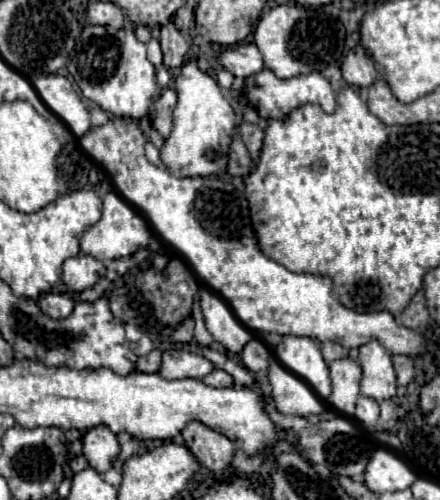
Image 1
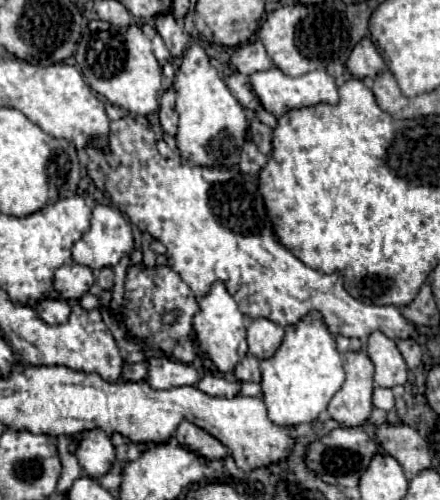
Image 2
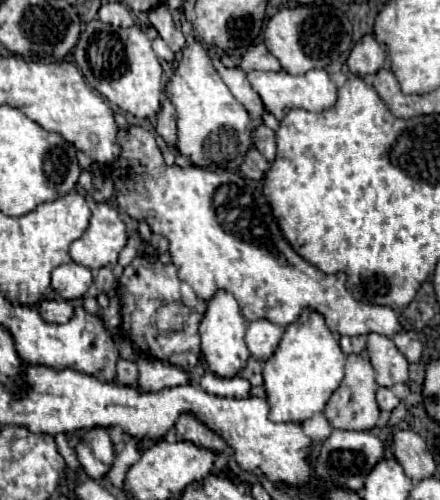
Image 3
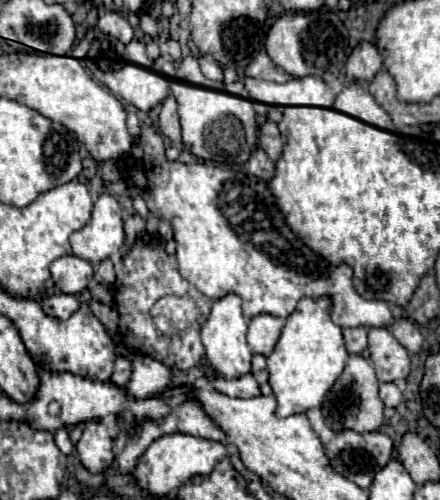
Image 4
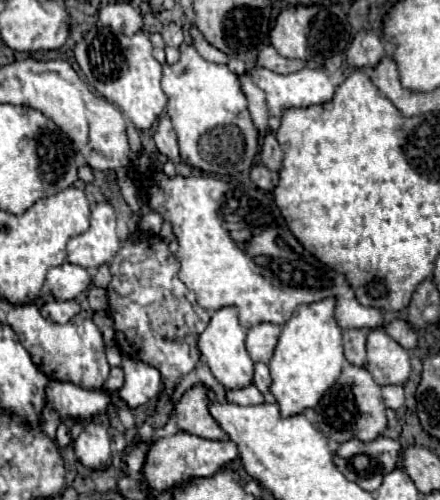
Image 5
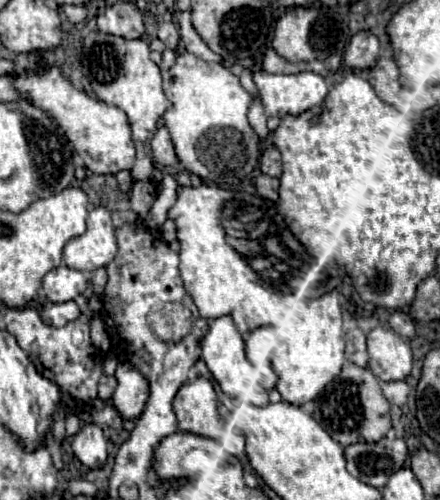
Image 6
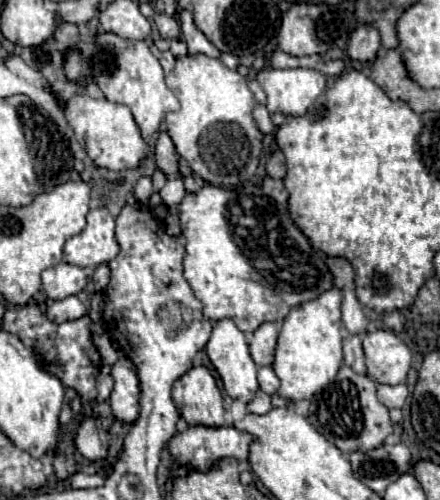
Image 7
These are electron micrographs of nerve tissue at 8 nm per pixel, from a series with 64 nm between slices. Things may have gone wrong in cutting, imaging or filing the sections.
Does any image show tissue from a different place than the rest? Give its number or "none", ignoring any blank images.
none

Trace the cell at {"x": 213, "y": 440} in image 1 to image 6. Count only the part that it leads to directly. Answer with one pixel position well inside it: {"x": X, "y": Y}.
{"x": 196, "y": 406}

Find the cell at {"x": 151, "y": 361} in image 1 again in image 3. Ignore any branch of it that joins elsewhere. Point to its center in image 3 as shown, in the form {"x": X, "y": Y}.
{"x": 127, "y": 373}

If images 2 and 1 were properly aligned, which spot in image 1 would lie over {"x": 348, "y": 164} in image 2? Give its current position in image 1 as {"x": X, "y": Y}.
{"x": 342, "y": 170}

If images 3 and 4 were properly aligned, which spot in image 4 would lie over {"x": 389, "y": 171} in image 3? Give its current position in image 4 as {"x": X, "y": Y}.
{"x": 392, "y": 162}

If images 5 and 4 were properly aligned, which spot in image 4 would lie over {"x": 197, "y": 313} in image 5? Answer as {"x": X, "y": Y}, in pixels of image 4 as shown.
{"x": 198, "y": 309}

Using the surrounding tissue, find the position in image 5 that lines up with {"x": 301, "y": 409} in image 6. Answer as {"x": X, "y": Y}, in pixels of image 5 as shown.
{"x": 299, "y": 412}

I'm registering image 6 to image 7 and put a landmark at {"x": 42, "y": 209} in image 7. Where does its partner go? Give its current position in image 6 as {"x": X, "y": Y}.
{"x": 40, "y": 212}

